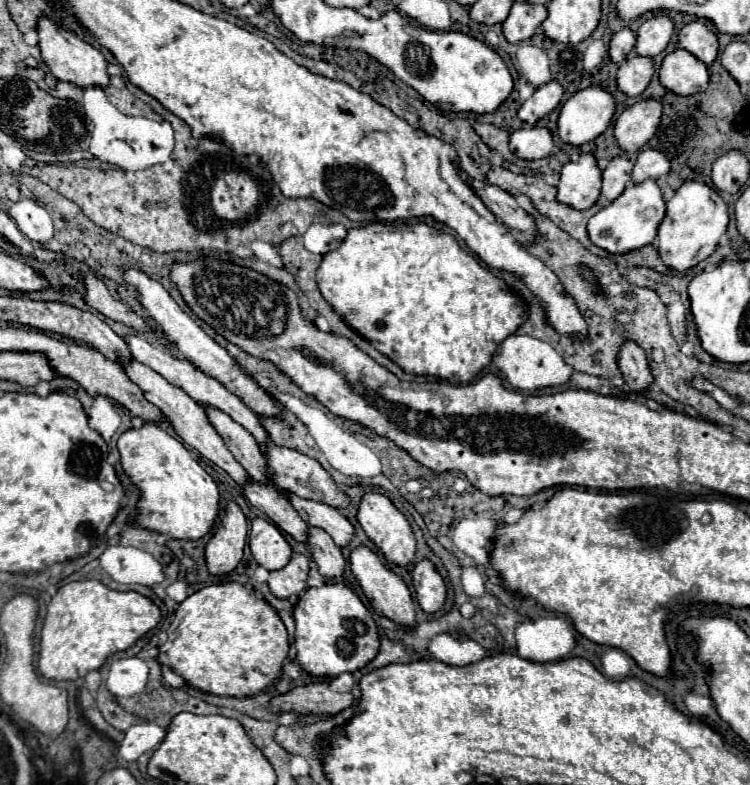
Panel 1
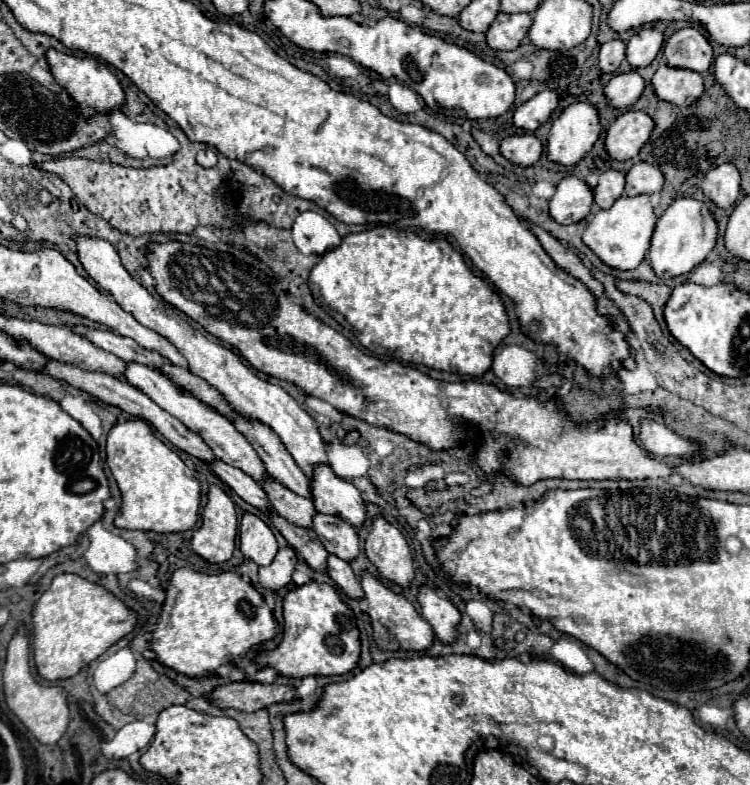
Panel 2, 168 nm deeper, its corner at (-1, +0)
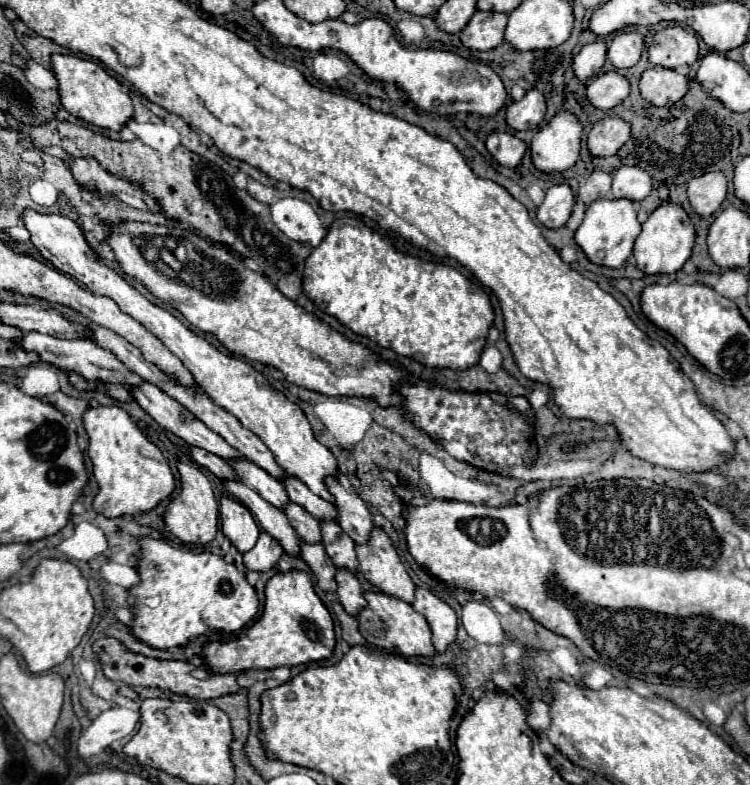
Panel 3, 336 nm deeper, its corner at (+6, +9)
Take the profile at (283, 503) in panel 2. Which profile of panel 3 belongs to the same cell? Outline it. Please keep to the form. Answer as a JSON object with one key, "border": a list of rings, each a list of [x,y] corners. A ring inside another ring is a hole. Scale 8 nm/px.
{"border":[[[287,503],[285,507],[285,515],[289,519],[289,523],[293,525],[293,529],[299,533],[299,537],[305,543],[321,543],[321,529],[319,529],[319,521],[315,521],[315,517],[311,517],[303,507],[295,505],[295,503]]]}

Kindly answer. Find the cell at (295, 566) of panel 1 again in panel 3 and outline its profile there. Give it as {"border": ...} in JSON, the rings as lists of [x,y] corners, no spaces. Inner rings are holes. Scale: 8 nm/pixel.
{"border":[[[261,531],[255,547],[243,553],[243,563],[249,571],[269,571],[277,565],[281,555],[283,555],[281,545],[269,533]]]}

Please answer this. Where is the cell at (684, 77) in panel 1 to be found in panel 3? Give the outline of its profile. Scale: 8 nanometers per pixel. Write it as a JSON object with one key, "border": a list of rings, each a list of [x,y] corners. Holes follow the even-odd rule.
{"border":[[[649,67],[639,81],[641,97],[655,107],[677,103],[687,91],[687,77],[663,67]]]}

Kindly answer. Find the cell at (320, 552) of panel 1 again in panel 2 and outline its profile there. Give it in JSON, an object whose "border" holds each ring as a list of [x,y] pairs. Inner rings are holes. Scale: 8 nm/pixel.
{"border":[[[332,554],[328,556],[328,576],[348,594],[348,596],[352,596],[352,598],[364,598],[364,592],[362,592],[362,588],[360,588],[360,582],[358,582],[358,578],[354,576],[354,572],[352,572],[352,568],[350,568],[350,564],[348,562],[342,562],[340,558],[334,558]]]}

